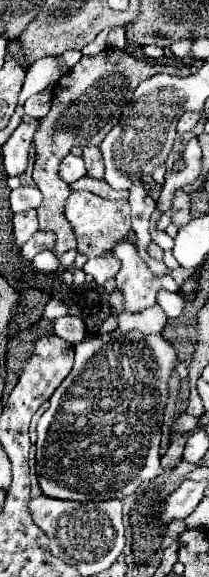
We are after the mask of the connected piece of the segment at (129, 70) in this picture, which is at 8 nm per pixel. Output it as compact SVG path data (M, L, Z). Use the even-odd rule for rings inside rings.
M107 48L97 56L83 56L67 74L61 76L53 90L51 112L39 120L35 130L35 150L37 160L33 168L33 180L43 194L43 202L37 208L39 216L39 230L51 230L57 234L55 256L61 256L67 250L75 248L75 234L65 218L63 206L67 196L71 194L69 184L61 182L59 178L59 162L65 158L73 146L95 146L99 144L105 134L119 122L123 106L133 96L133 90L139 86L141 80L155 76L155 74L169 74L171 76L187 77L189 67L161 66L161 64L145 64L123 50Z

